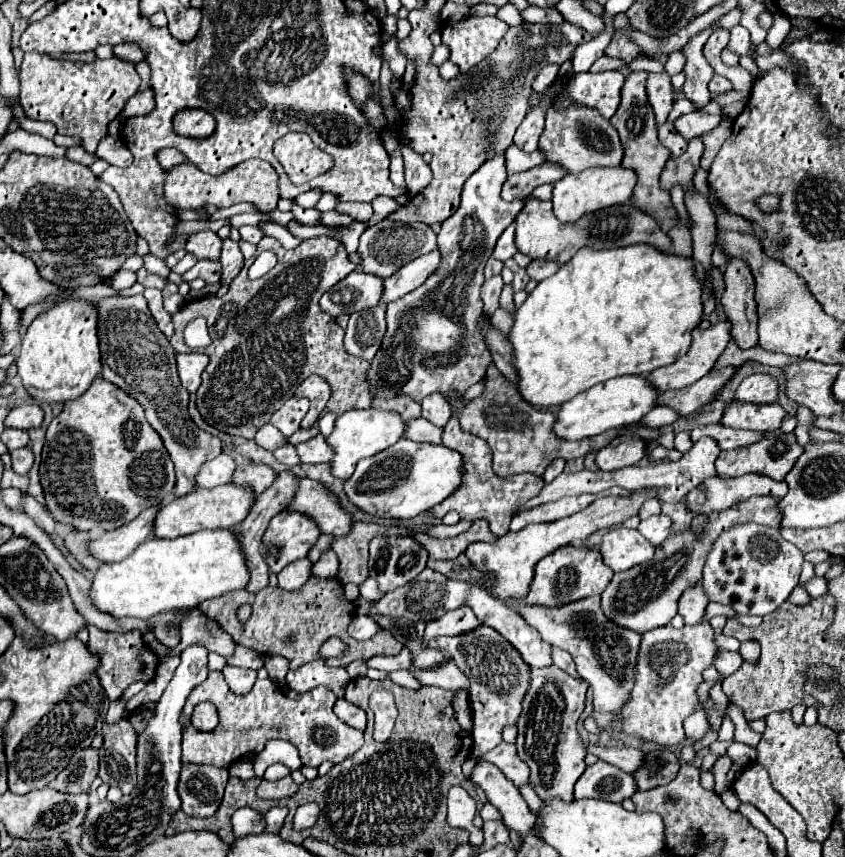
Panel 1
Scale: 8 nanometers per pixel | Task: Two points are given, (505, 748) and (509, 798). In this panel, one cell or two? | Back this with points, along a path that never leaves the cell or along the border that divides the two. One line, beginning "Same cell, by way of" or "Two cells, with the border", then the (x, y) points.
Two cells, with the border (479, 758), (496, 765), (502, 771), (503, 776), (506, 776), (507, 780), (512, 781), (519, 788)

